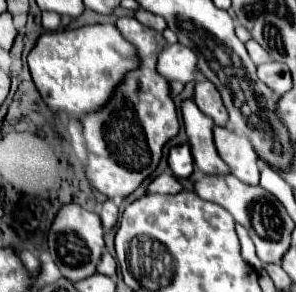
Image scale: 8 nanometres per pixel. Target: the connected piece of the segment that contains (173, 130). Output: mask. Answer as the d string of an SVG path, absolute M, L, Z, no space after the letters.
M130 16L118 18L116 26L120 28L122 36L126 36L126 40L130 40L138 48L138 56L140 56L142 64L138 70L130 72L124 78L124 82L118 86L118 90L114 92L114 96L110 98L110 102L102 110L98 110L94 114L86 114L82 118L82 126L84 126L84 140L86 140L88 150L90 150L90 154L88 154L88 178L90 178L92 186L96 190L100 190L102 194L106 194L108 198L116 198L116 196L126 198L158 168L160 158L162 158L162 148L170 138L174 138L178 134L180 122L178 122L174 100L170 96L170 84L156 70L158 56L168 46L162 32L150 30L148 26L142 26L136 18L130 18Z

